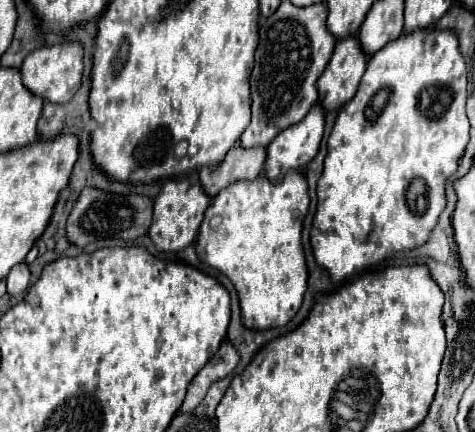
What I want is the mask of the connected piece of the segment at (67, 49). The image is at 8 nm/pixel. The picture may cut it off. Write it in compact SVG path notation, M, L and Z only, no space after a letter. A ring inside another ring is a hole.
M65 42L57 46L43 46L31 52L21 64L21 78L27 90L35 96L41 96L53 104L65 104L81 86L83 72L83 46L77 42Z

